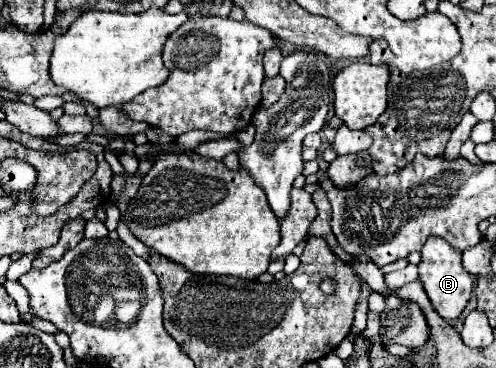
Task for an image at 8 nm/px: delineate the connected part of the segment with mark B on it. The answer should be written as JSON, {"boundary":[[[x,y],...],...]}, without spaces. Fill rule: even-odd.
{"boundary":[[[428,237],[420,255],[422,255],[422,261],[418,265],[420,281],[426,289],[426,295],[432,301],[436,313],[446,321],[458,319],[472,293],[472,277],[462,265],[462,253],[456,247],[452,247],[448,241],[444,241],[442,237]]]}

